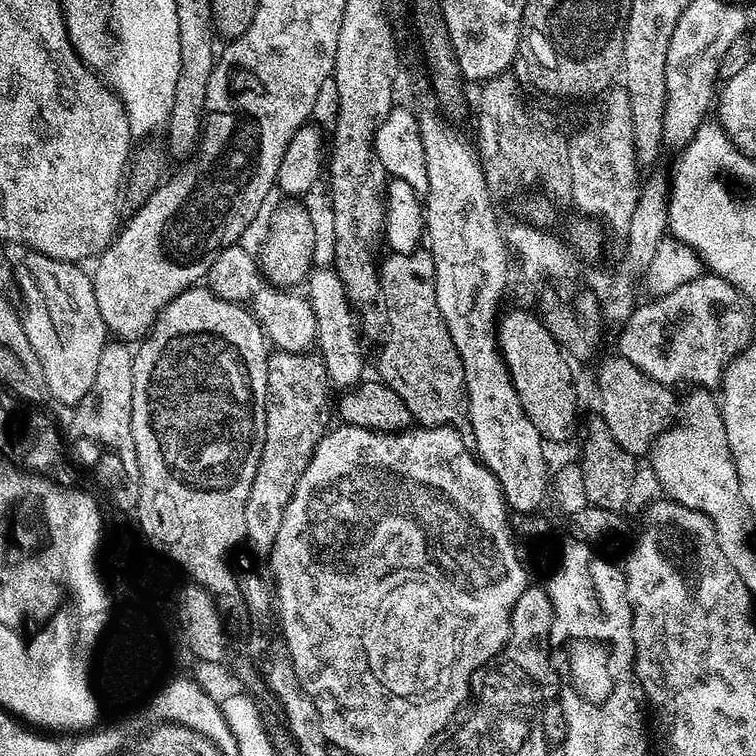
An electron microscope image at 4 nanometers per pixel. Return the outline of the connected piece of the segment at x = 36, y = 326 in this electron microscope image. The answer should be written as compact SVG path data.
M31 250L23 254L15 265L15 275L19 287L28 291L24 296L25 308L22 308L26 338L30 338L34 354L38 354L52 399L75 406L86 398L90 386L94 386L102 350L110 339L98 310L98 298L94 298L91 275L71 260L50 258Z

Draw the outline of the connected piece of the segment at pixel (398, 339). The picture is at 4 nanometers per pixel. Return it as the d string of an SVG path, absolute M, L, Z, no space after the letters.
M417 246L411 252L392 252L385 260L383 257L379 269L388 307L388 326L382 337L384 345L376 360L379 379L406 402L417 425L426 428L463 425L468 414L466 374L436 297L436 271L431 251Z

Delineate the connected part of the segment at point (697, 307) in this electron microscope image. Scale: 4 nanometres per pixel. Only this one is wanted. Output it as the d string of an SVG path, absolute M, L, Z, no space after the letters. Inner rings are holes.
M715 274L696 276L686 282L686 286L678 286L678 290L662 296L661 299L664 302L664 312L656 316L656 324L660 324L660 328L648 328L648 324L652 324L652 316L648 316L648 312L644 312L644 316L636 316L636 320L629 316L632 324L627 320L623 321L622 328L628 331L628 340L619 337L618 344L622 354L659 384L690 384L689 386L695 386L697 389L715 389L715 384L717 387L723 381L729 362L743 348L753 343L753 305L749 304L748 299L735 286Z

